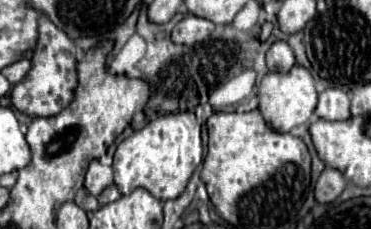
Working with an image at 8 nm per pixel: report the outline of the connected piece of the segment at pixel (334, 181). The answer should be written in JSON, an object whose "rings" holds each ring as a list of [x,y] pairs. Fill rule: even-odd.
{"rings":[[[325,167],[325,171],[319,175],[319,179],[315,183],[315,199],[317,199],[317,203],[335,201],[341,195],[341,191],[345,189],[345,185],[347,185],[347,181],[337,169]]]}

